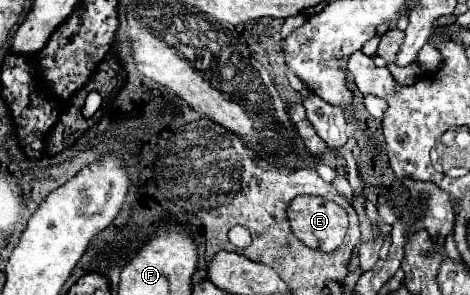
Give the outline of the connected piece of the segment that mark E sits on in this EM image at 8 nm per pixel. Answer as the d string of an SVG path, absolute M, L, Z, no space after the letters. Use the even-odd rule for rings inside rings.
M300 195L290 201L290 207L286 211L288 211L288 221L294 235L304 245L320 251L334 251L336 247L340 247L348 229L348 213L338 203L328 201L326 197L320 197L320 195Z

